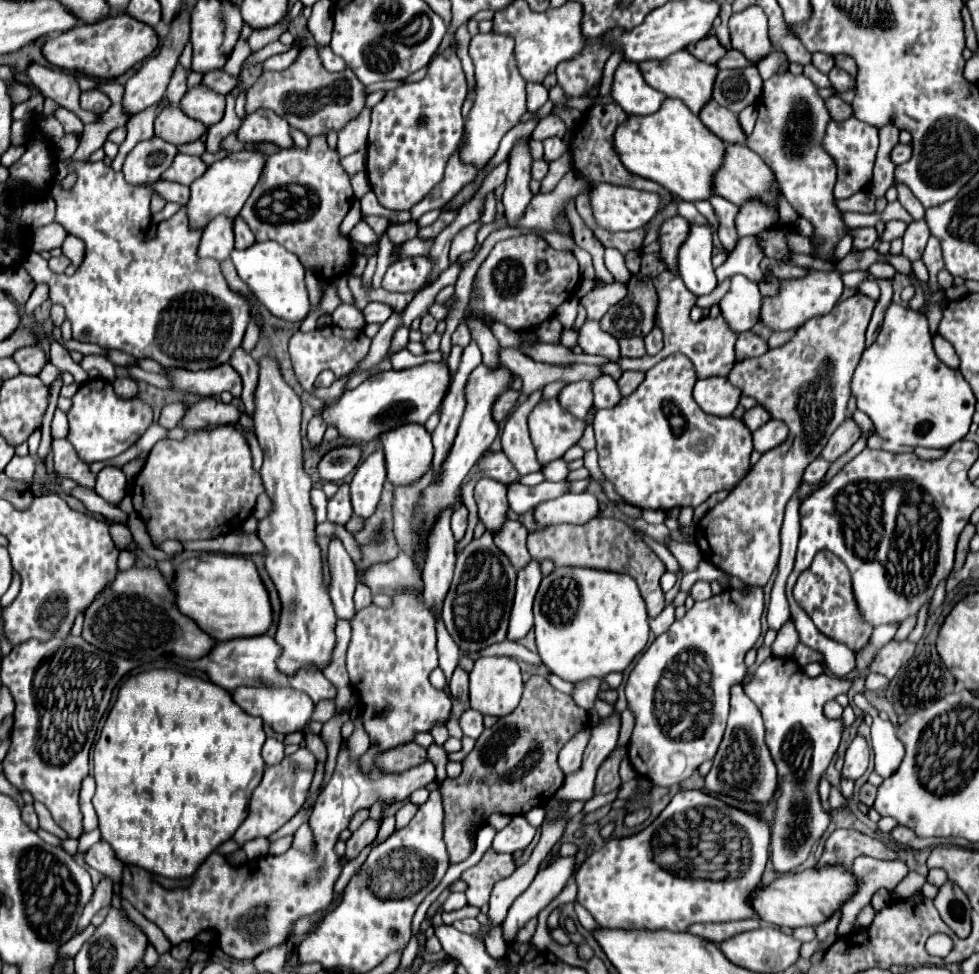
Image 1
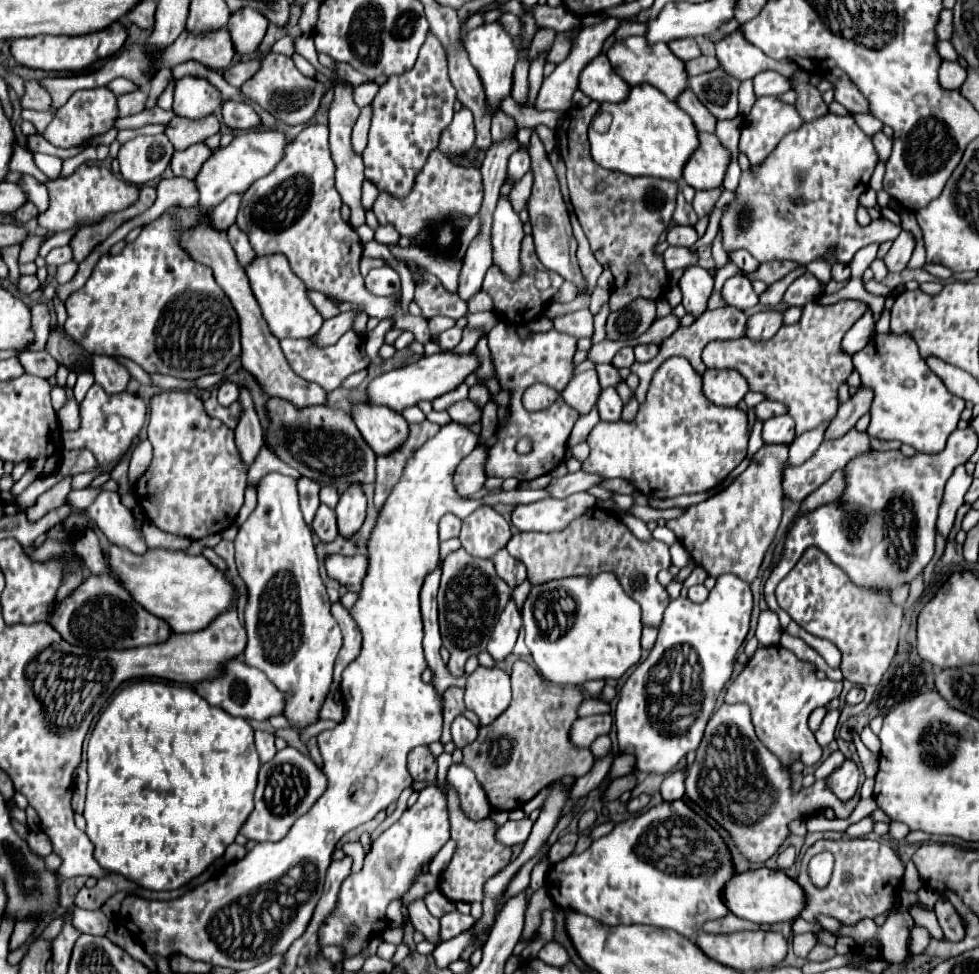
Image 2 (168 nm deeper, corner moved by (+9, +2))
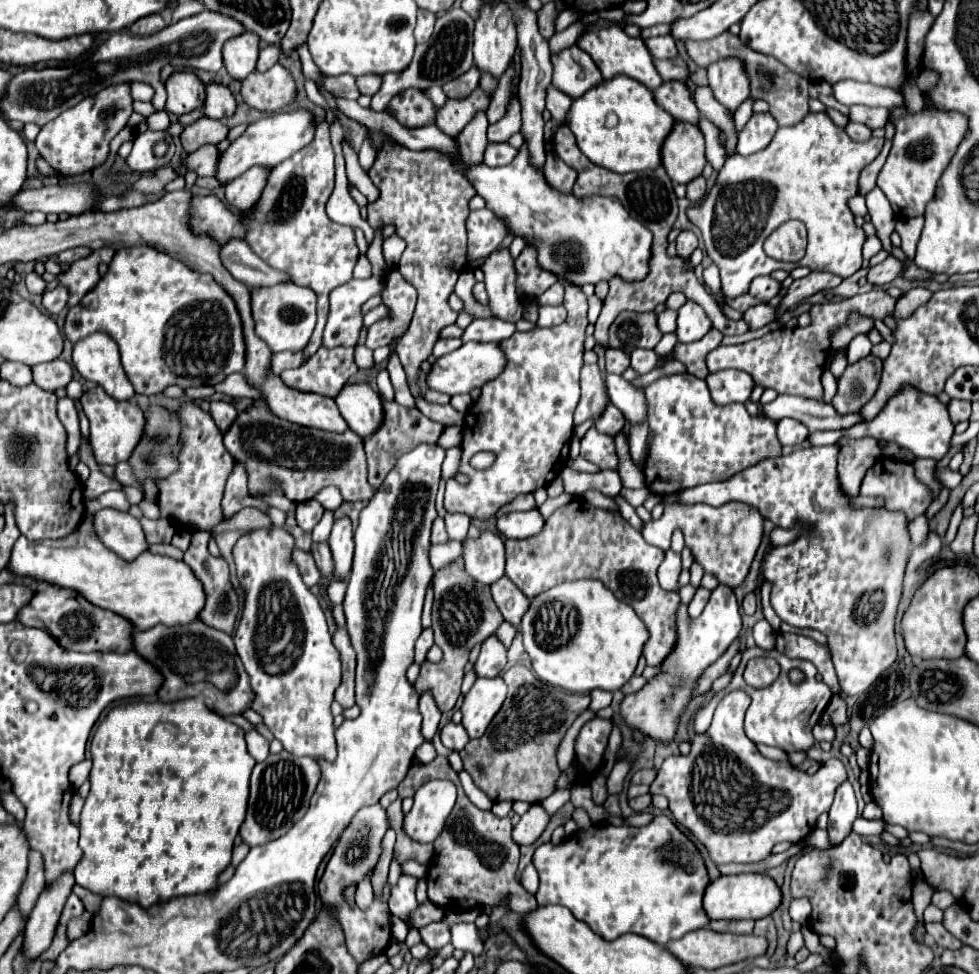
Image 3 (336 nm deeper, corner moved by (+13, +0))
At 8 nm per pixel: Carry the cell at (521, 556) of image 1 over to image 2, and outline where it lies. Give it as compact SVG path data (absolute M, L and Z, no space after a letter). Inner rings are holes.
M501 548L495 556L493 556L493 562L495 562L495 570L499 574L499 578L503 578L511 588L519 586L525 576L527 576L527 570L523 568L523 562L515 560L507 548Z

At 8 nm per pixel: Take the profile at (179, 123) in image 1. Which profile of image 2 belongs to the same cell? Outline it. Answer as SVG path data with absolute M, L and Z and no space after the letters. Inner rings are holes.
M213 114L201 120L173 116L173 120L165 126L165 136L171 140L175 150L185 150L193 144L203 142L207 136L213 136L217 132L219 132L219 122Z

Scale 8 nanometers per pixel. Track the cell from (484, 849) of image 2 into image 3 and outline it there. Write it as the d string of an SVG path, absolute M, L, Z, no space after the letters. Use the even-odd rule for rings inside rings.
M437 756L427 764L413 764L399 784L401 798L413 797L427 780L445 778L457 786L457 804L451 810L443 832L433 842L435 854L427 870L427 896L433 904L449 912L463 912L483 906L505 904L511 912L523 914L537 906L535 896L529 894L517 880L519 846L511 840L511 818L495 818L491 812L479 810L463 792L457 772L449 766L445 756Z

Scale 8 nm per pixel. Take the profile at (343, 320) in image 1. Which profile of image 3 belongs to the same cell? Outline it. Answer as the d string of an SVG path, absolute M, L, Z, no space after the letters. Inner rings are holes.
M277 284L271 288L251 290L251 312L255 322L255 334L269 346L271 352L301 352L315 328L315 292L297 284Z

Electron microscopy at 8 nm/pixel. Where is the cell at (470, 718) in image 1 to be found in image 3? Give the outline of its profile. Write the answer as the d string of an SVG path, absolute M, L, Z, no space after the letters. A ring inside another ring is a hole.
M449 722L441 732L441 742L443 742L443 746L445 748L449 748L449 750L463 750L463 746L469 742L469 736L467 736L467 732L465 732L465 728L461 726L461 724L453 724L453 722Z

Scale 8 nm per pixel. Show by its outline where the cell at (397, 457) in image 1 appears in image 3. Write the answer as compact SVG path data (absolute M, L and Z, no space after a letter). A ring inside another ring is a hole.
M367 382L345 384L335 402L349 428L361 438L379 428L379 418L383 418L383 404L379 394Z

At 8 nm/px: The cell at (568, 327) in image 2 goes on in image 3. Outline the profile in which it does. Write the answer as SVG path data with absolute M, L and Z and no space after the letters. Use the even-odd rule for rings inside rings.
M539 306L539 320L537 326L539 328L549 328L555 324L561 324L565 320L567 312L563 306Z

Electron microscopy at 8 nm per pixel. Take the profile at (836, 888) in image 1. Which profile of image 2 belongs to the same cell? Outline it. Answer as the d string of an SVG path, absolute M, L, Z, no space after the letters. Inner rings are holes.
M757 868L735 874L723 888L723 902L739 918L757 924L777 924L777 922L793 922L801 916L803 908L807 906L807 894L803 892L805 890L783 870Z

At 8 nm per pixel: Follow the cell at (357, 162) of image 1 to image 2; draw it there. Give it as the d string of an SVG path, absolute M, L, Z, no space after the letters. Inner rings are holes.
M363 108L361 116L353 128L353 136L351 136L351 144L353 144L353 152L361 154L367 146L367 132L369 132L369 122L371 122L371 108Z

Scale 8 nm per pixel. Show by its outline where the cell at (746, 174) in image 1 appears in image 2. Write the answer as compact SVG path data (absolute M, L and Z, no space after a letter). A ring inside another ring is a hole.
M699 132L699 142L699 150L695 150L691 162L687 162L683 170L683 180L695 190L721 188L731 162L731 152L719 142L715 134Z

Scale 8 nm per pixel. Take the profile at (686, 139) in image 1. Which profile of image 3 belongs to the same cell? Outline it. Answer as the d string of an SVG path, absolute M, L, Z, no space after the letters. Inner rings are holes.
M615 76L575 98L565 124L571 128L579 150L597 166L617 174L653 170L661 166L659 146L673 128L675 118L655 104L653 92L629 76Z

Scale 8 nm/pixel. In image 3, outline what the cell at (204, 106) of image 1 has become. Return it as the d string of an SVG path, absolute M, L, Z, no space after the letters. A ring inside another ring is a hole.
M191 68L187 70L175 70L165 80L167 90L167 110L171 114L187 114L193 108L203 108L203 96L205 96L205 84L197 78Z

